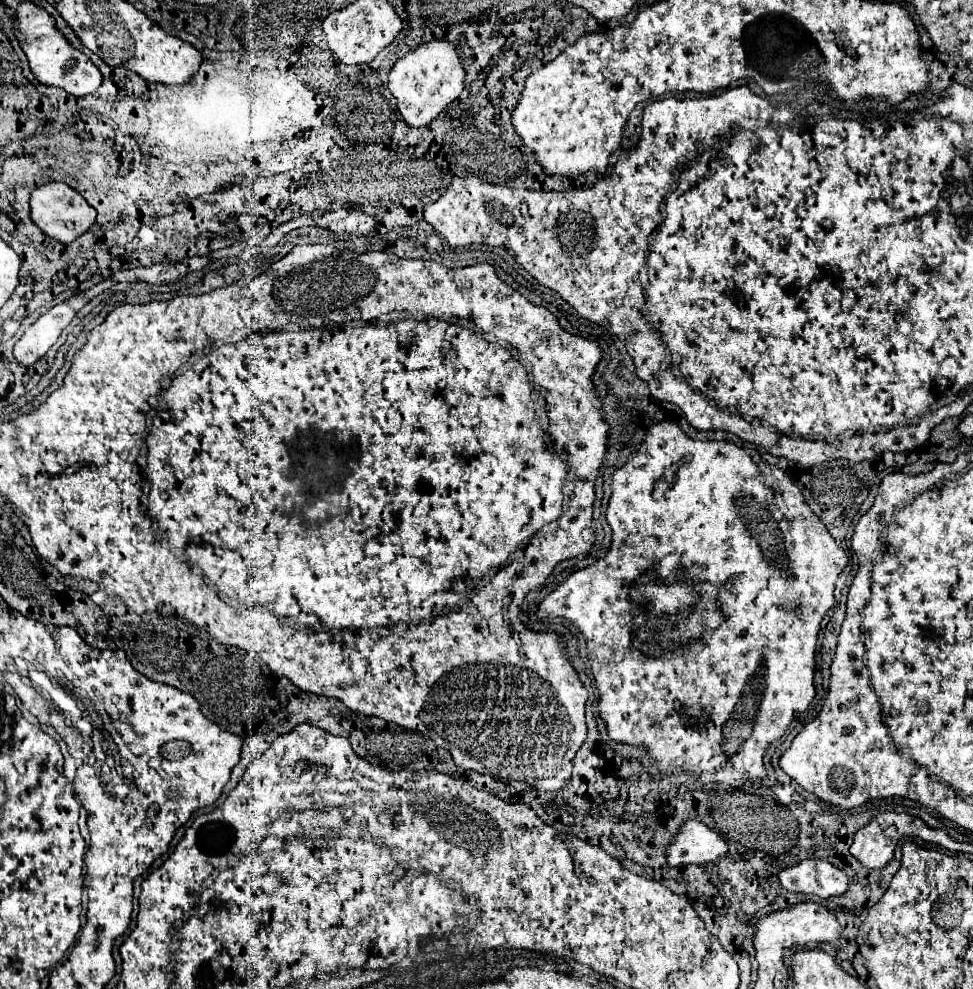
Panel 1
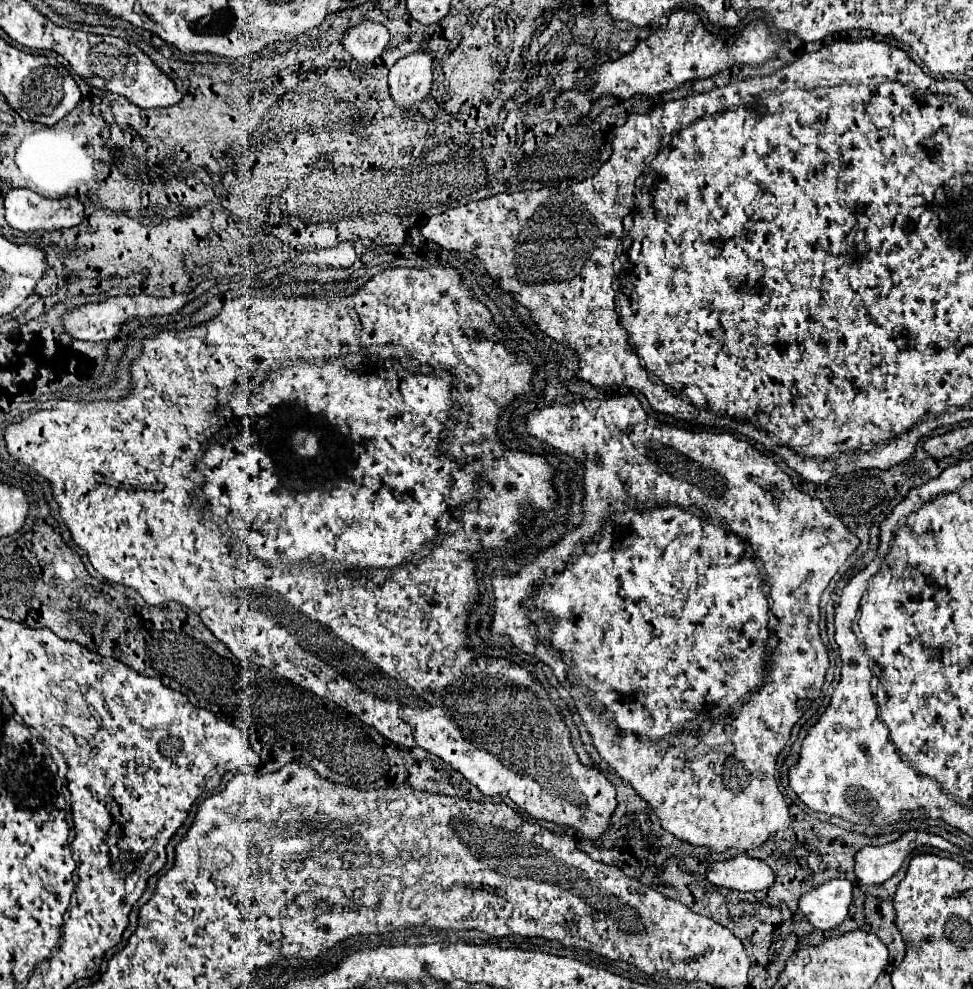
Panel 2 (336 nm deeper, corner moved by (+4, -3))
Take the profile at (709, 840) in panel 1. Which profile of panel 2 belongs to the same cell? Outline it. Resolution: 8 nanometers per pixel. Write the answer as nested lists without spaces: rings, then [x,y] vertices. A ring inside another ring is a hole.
[[[736,856],[732,860],[712,864],[708,868],[708,880],[714,886],[724,886],[738,892],[758,892],[774,884],[774,872],[762,860]]]

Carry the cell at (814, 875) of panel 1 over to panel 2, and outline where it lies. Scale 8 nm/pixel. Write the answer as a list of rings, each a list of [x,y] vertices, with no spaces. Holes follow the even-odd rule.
[[[828,880],[820,888],[800,898],[800,910],[806,914],[812,926],[820,930],[832,930],[848,916],[852,902],[850,880]]]

